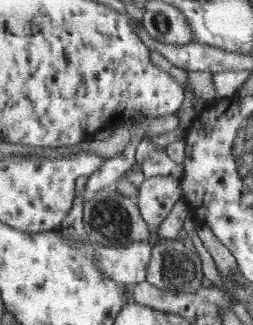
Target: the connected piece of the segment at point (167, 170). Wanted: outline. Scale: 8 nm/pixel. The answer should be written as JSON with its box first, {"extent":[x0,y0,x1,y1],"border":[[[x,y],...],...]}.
{"extent":[135,137,184,188],"border":[[[148,137],[143,138],[135,151],[135,163],[141,168],[145,178],[155,176],[173,176],[179,178],[179,186],[183,188],[184,164],[173,162],[165,149],[152,142]]]}

